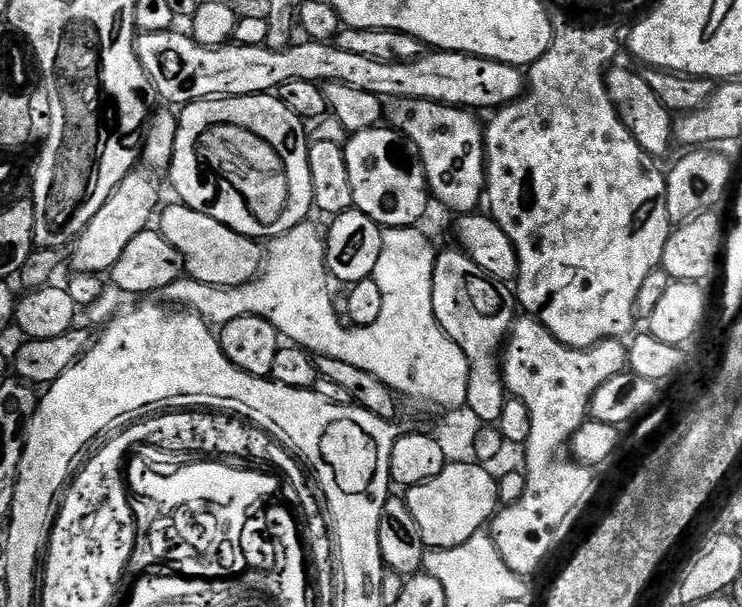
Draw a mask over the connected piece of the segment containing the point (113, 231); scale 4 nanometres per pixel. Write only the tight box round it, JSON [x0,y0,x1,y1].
[71,170,160,273]

